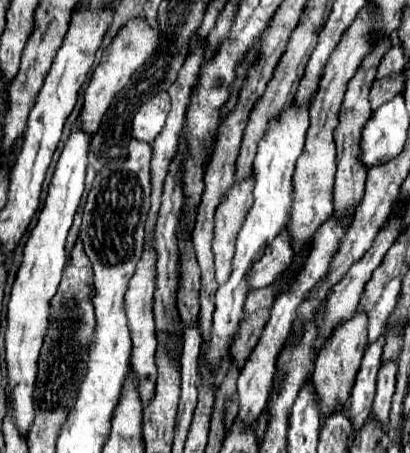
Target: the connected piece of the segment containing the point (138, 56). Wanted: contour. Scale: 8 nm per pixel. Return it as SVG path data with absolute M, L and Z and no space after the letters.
M133 17L121 27L121 31L115 35L111 45L105 49L105 53L99 61L99 67L95 69L91 83L85 89L85 105L81 111L81 127L85 131L95 133L99 129L99 123L101 123L107 107L111 105L111 101L115 99L119 89L123 89L123 85L127 85L131 75L147 61L147 57L151 57L151 53L155 51L155 45L159 45L159 27L157 25L151 27L145 17Z

